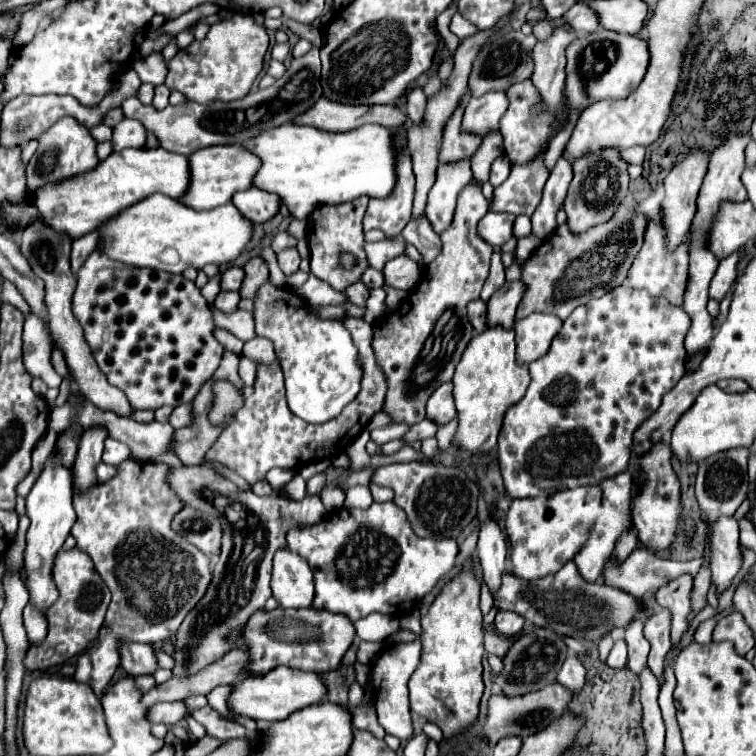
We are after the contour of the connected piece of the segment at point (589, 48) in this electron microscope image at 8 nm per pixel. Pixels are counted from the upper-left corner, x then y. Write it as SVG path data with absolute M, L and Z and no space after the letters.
M606 28L580 34L566 50L566 58L566 100L570 100L570 108L586 108L604 98L628 96L642 82L642 76L650 64L646 40Z

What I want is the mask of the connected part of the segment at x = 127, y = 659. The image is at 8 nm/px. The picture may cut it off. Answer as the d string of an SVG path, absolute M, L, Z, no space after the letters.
M122 644L122 668L132 676L154 676L160 668L154 646L150 644Z

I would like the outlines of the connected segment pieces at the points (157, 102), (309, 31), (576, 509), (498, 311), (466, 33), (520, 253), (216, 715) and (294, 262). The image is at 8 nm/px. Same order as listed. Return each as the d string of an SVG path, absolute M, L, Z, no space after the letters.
M162 84L162 86L156 86L156 90L154 90L154 100L152 100L152 106L156 108L156 110L162 110L162 108L166 108L168 106L168 96L170 96L170 90Z
M290 24L290 30L294 34L300 34L302 38L308 38L316 48L322 48L324 46L324 38L322 38L322 32L320 28L316 26L306 26L306 24Z
M580 486L542 498L512 500L506 514L506 534L512 548L512 572L524 580L556 574L582 550L602 506L600 486Z
M522 280L516 282L504 282L504 286L488 300L488 320L490 326L502 324L504 328L514 326L514 312L518 302L522 300L526 288Z
M456 12L452 16L452 22L450 22L450 30L458 36L458 40L466 40L470 36L474 36L478 32L478 28L474 28L474 24L470 24L460 12Z
M520 238L518 246L516 246L516 258L528 260L532 256L532 252L538 248L538 244L542 244L540 238Z
M206 706L206 708L200 708L192 714L204 728L208 734L220 738L220 740L232 740L232 738L242 738L246 734L246 728L238 722L230 722L226 720L220 712L216 712L214 708Z
M286 248L282 252L278 252L278 264L282 268L284 274L292 274L298 270L300 266L300 254L296 248Z

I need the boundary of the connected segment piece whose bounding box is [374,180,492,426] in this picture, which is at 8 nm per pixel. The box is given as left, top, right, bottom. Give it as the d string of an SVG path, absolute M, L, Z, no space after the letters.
M472 180L458 196L458 204L456 204L456 212L454 212L450 228L446 228L440 234L440 240L444 246L442 254L426 266L422 284L418 284L412 290L412 294L406 296L402 306L396 312L388 314L374 328L374 352L378 356L378 364L382 366L388 378L388 394L386 394L384 410L392 416L394 422L406 422L412 426L426 418L426 400L430 398L430 392L434 392L438 384L452 380L454 368L472 338L472 326L466 316L466 306L470 300L476 300L480 296L482 284L488 276L488 266L492 256L492 246L478 236L478 222L486 212L488 212L488 202L482 196L478 180Z

